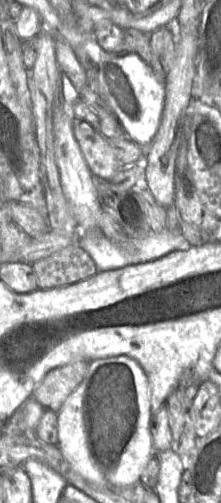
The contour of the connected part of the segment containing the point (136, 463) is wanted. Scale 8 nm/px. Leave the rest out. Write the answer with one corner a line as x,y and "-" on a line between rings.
127,355
90,361
86,375
58,412
58,448
72,469
88,482
101,487
123,487
140,481
142,471
158,452
151,439
150,387
140,364

